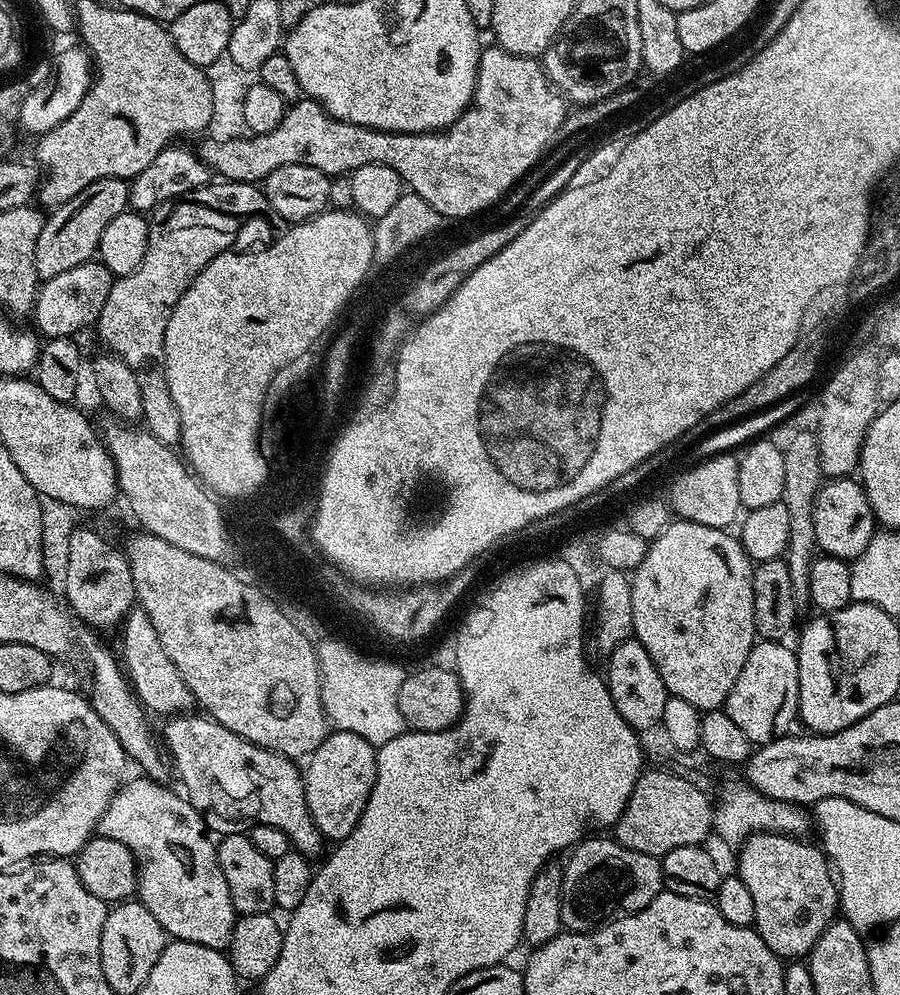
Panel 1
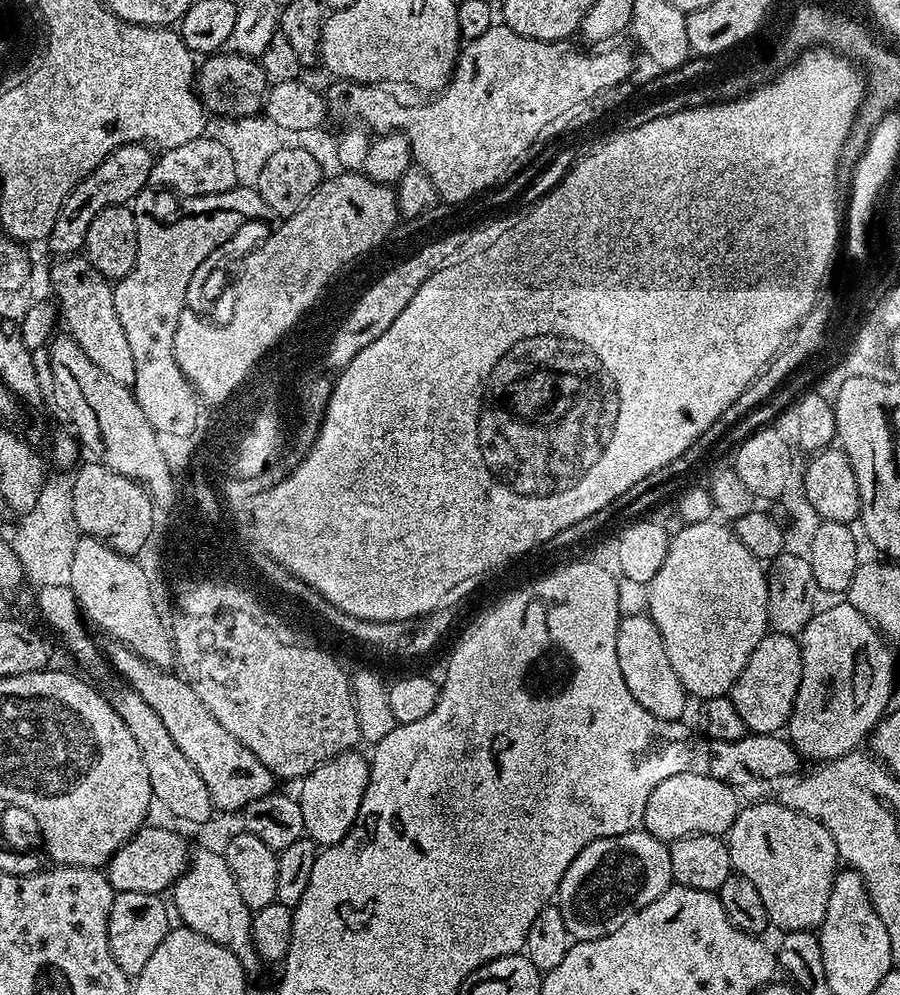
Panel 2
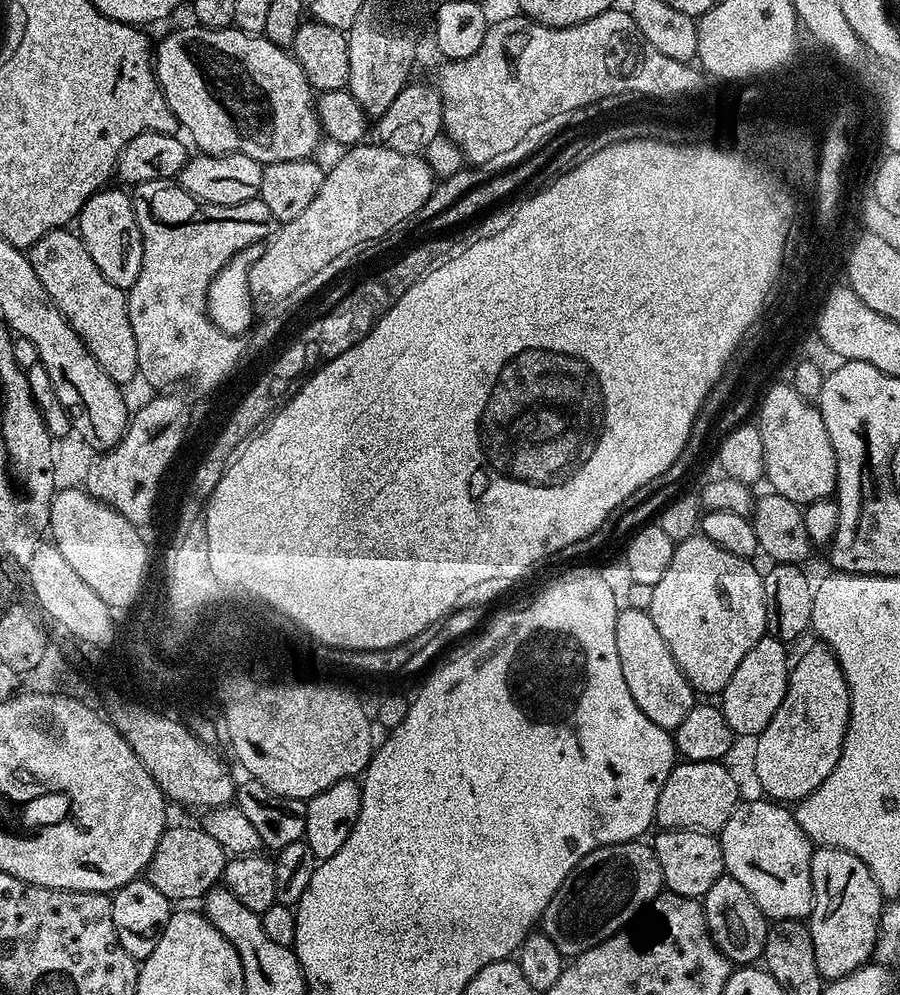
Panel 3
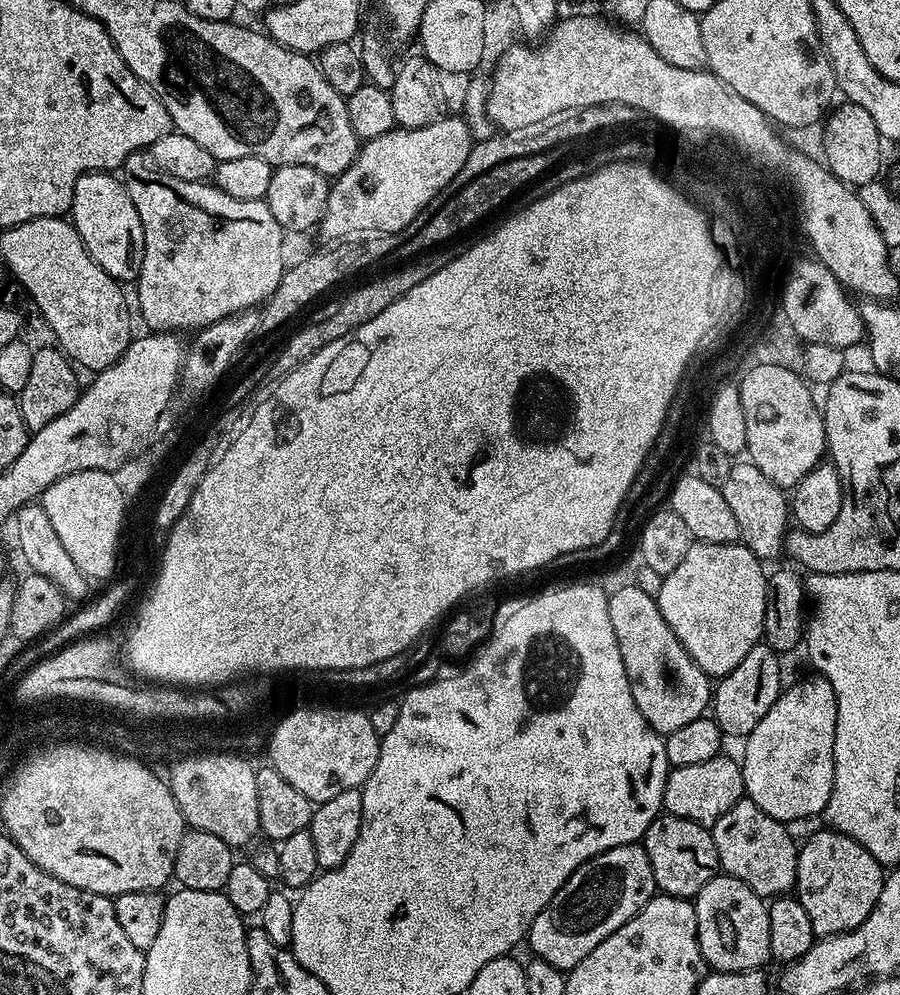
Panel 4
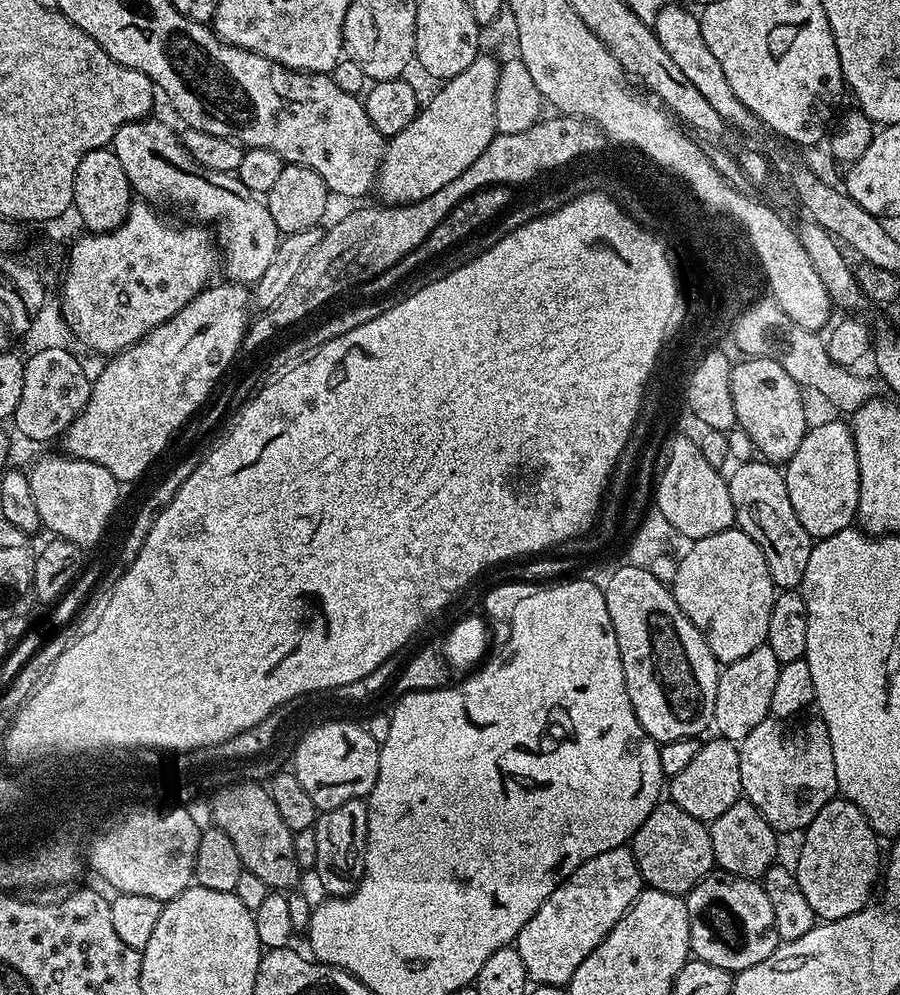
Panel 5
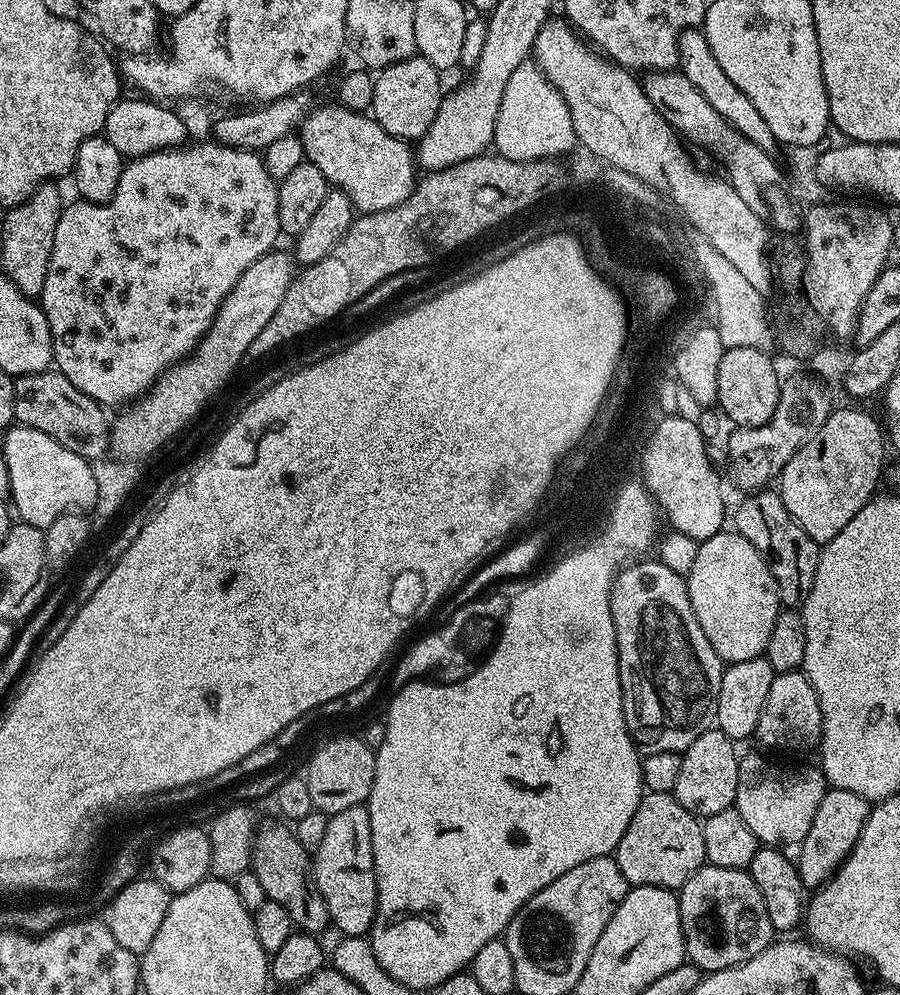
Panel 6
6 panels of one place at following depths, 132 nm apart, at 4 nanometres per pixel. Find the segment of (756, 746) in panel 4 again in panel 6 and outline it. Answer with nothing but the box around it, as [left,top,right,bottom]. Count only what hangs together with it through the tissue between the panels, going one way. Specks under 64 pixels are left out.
[735,751,830,846]

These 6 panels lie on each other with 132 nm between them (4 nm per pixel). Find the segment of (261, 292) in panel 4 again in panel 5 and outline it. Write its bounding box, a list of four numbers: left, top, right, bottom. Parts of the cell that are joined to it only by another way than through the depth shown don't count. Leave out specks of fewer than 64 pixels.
[110,118,282,286]

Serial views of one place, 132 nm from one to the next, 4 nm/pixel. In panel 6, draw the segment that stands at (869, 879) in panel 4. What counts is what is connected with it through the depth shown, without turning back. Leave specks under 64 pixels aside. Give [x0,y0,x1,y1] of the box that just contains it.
[798,787,869,889]

